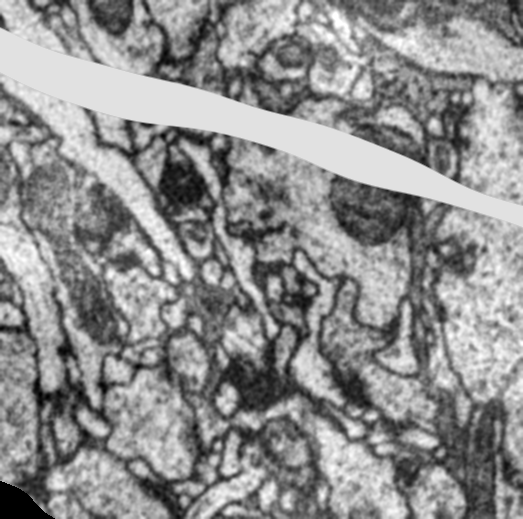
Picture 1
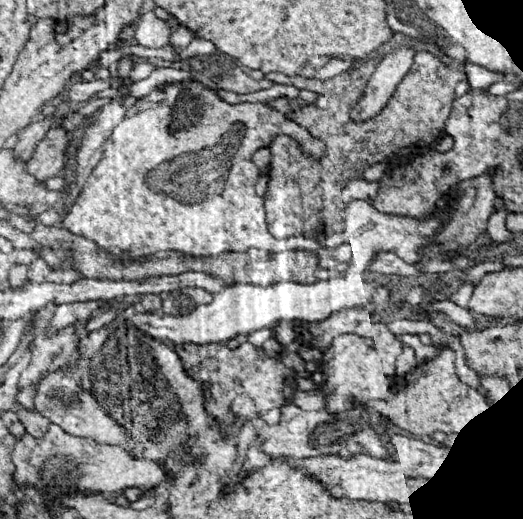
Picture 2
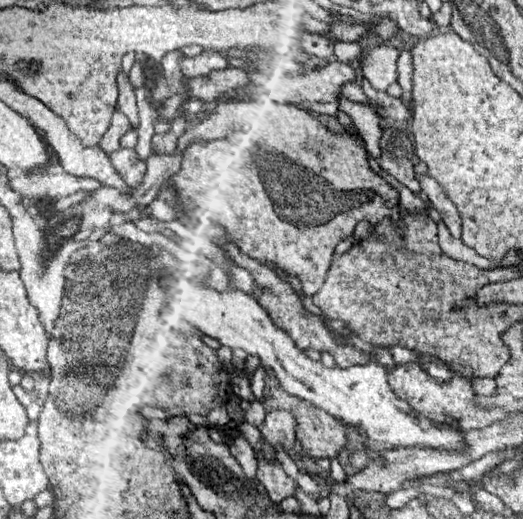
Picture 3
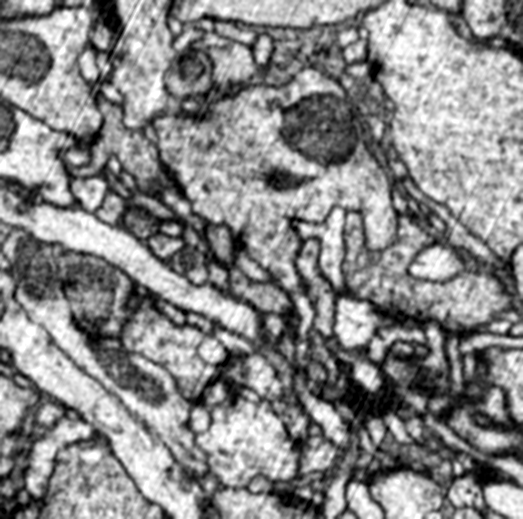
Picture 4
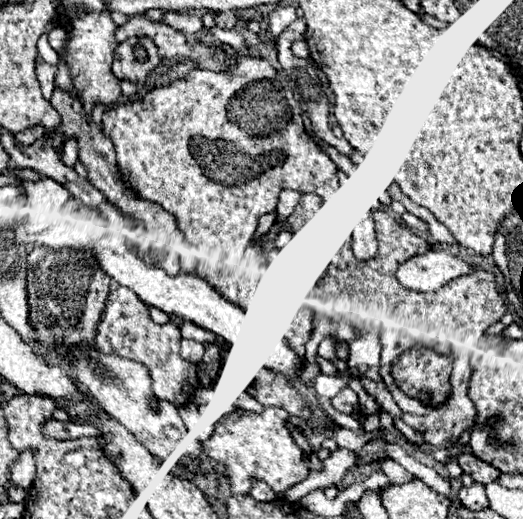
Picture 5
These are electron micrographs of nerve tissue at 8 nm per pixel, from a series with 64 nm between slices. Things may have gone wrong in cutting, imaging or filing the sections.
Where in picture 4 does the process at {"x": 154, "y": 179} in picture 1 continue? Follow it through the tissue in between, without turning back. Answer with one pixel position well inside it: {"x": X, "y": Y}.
{"x": 112, "y": 211}

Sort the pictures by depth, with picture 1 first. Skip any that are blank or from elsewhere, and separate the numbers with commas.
1, 4, 5, 2, 3

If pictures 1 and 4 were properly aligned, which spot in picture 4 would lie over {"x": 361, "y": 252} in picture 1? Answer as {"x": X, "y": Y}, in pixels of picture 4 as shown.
{"x": 340, "y": 181}

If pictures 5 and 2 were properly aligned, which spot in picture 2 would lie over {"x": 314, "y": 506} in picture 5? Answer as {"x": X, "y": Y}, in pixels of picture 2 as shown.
{"x": 425, "y": 358}

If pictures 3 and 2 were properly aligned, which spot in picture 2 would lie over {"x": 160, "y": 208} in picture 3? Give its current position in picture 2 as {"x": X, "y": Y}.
{"x": 97, "y": 276}

